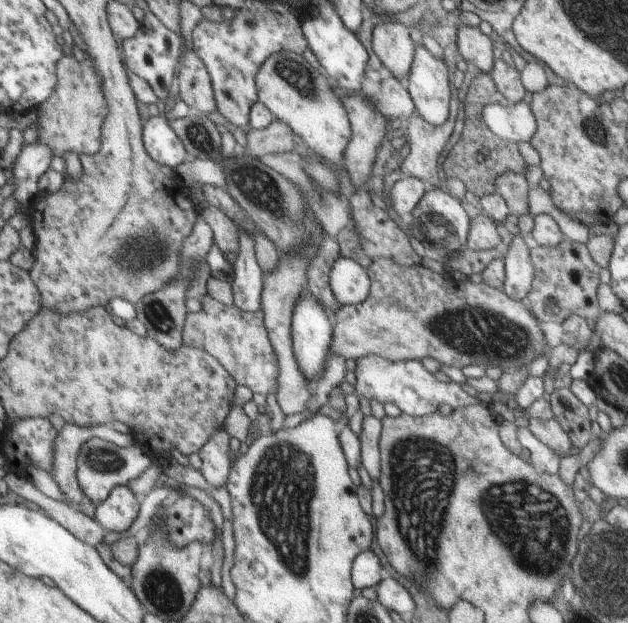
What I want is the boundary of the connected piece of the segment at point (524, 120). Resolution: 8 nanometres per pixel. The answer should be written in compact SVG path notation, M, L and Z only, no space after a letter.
M507 103L505 106L488 104L482 110L482 123L489 131L501 139L520 142L530 142L536 134L534 109L528 103Z

